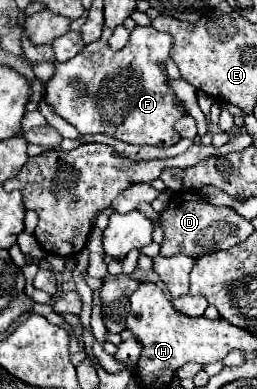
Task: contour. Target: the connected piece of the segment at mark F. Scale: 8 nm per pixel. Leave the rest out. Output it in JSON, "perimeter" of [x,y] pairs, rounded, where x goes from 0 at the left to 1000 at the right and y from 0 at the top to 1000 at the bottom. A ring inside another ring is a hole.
{"perimeter":[[[533,64],[510,80],[502,111],[463,131],[440,131],[401,105],[370,105],[323,121],[284,152],[214,162],[214,193],[175,224],[175,260],[230,301],[268,311],[307,347],[401,342],[510,373],[681,373],[704,347],[673,321],[712,290],[681,275],[689,249],[658,219],[650,188],[634,183],[665,121],[665,90],[626,85],[588,64]],[[284,203],[339,213],[339,239],[284,229]]]}

